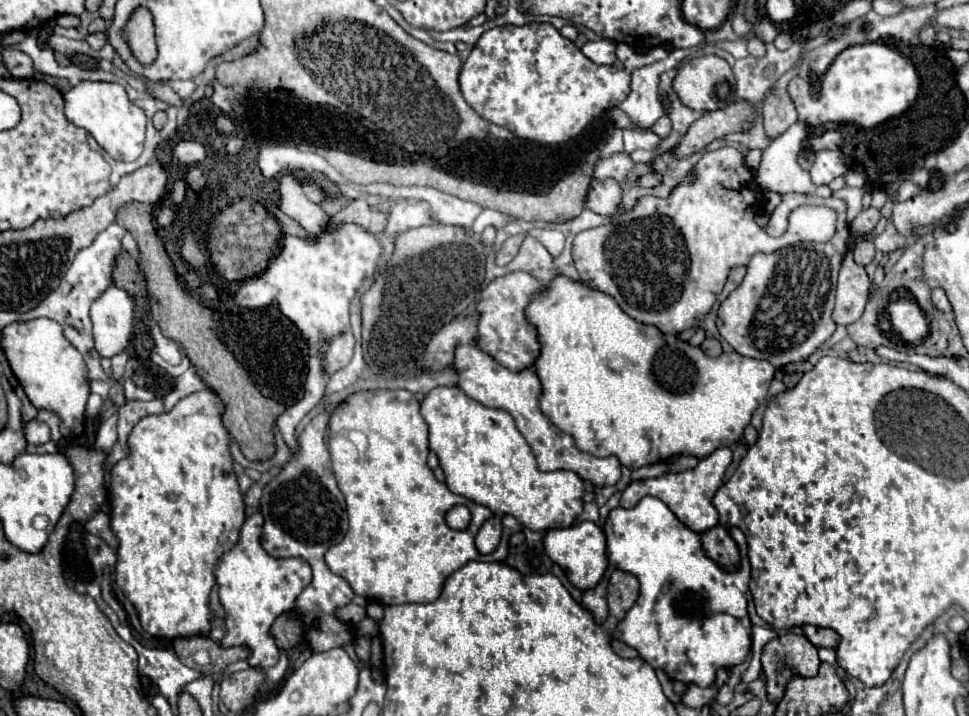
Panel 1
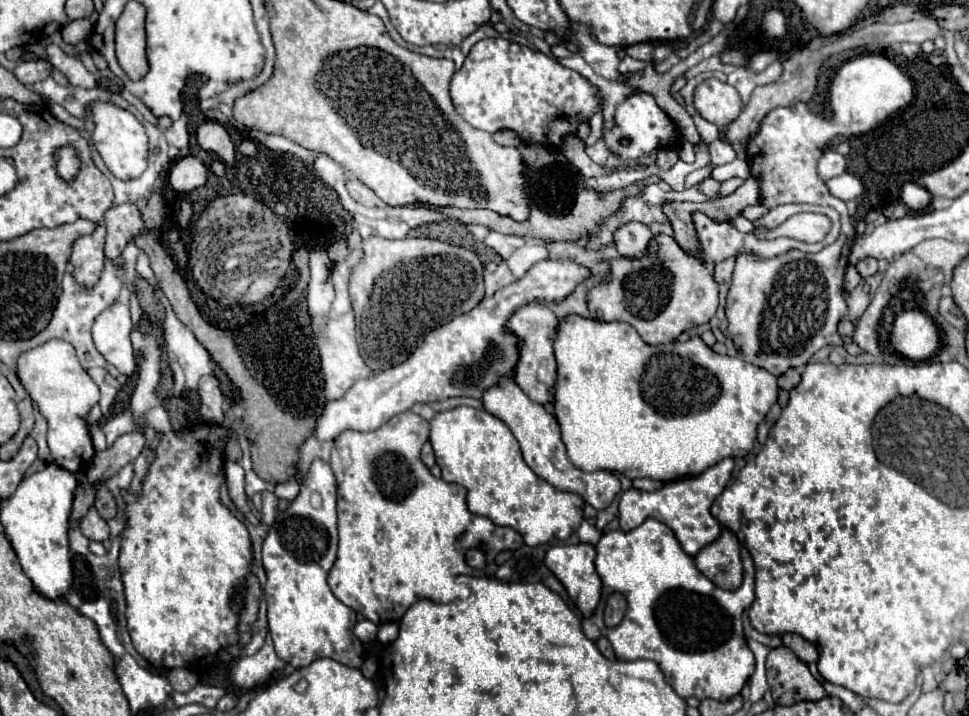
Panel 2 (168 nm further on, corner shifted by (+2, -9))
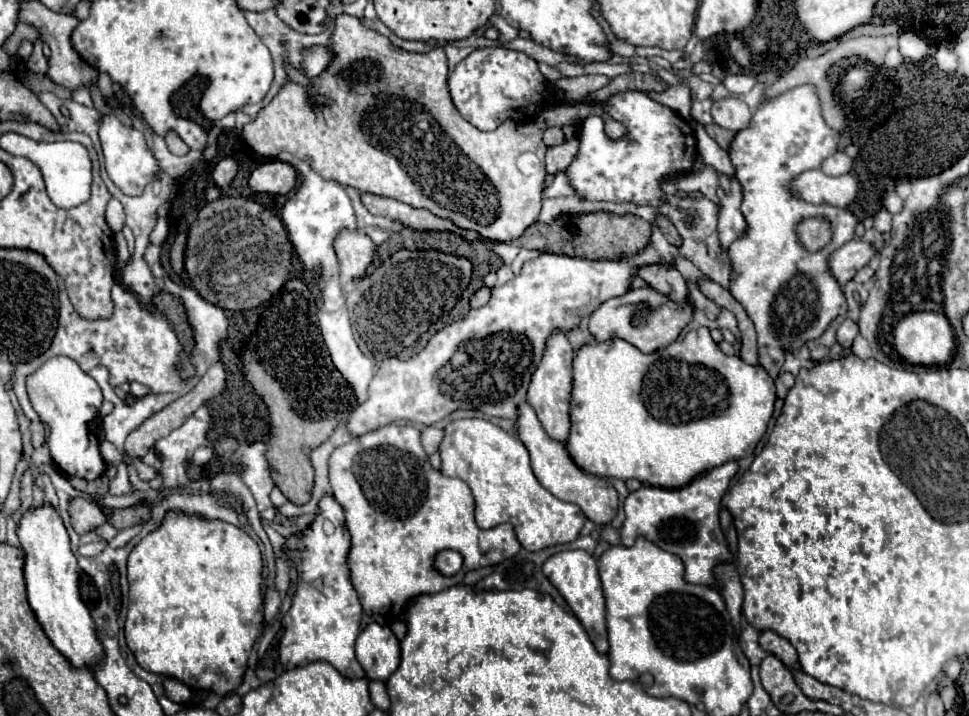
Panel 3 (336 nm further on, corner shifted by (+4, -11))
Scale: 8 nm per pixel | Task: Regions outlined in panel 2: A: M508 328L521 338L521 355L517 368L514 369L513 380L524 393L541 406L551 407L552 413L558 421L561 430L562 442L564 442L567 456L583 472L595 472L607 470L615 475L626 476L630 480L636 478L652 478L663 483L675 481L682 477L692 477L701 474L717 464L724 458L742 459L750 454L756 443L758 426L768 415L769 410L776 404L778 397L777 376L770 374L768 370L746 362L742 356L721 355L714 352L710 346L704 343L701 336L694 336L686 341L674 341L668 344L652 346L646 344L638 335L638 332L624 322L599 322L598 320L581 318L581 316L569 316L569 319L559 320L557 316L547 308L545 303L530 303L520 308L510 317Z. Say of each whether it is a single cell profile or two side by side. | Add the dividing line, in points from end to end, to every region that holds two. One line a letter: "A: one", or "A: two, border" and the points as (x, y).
A: two, border (561, 321), (552, 345), (556, 362), (556, 381), (552, 388), (554, 398), (551, 407)

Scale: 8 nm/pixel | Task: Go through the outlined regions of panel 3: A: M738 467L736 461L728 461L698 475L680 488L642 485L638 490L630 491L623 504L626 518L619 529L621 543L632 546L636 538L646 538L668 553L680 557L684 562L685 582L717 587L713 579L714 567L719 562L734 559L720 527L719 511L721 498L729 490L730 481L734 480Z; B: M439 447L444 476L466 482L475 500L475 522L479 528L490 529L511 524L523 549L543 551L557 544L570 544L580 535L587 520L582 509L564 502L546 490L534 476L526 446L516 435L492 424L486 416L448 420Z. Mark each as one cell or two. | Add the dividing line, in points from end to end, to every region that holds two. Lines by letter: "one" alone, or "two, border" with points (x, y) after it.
A: one
B: one

